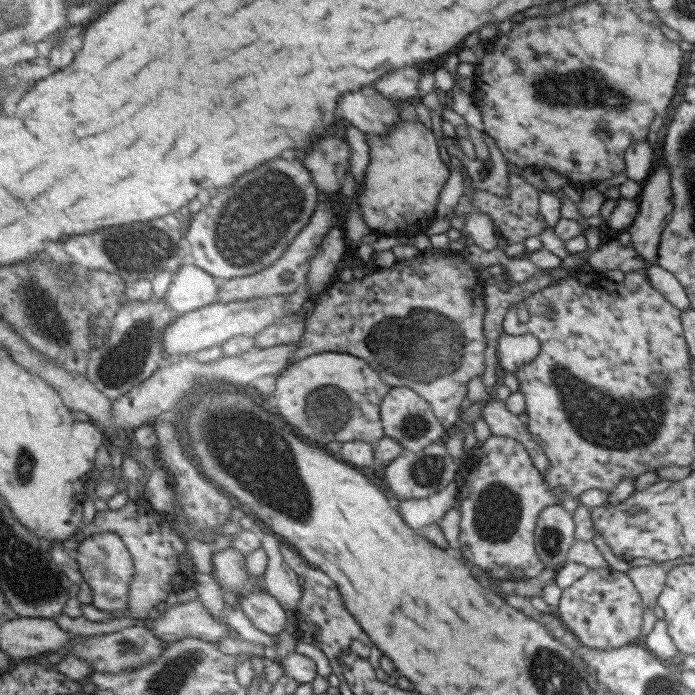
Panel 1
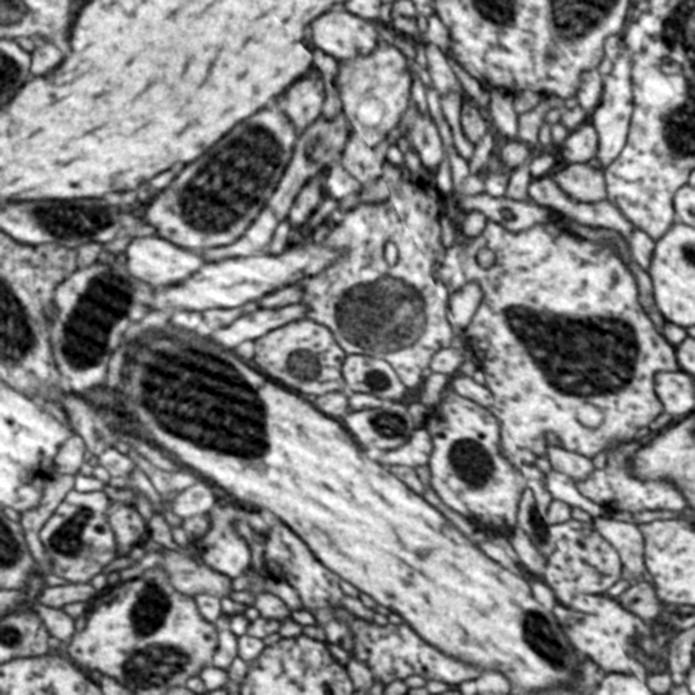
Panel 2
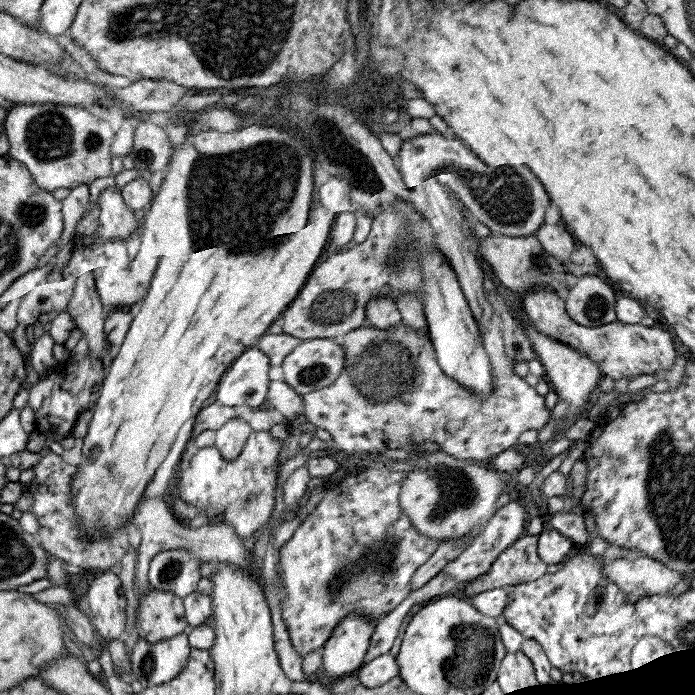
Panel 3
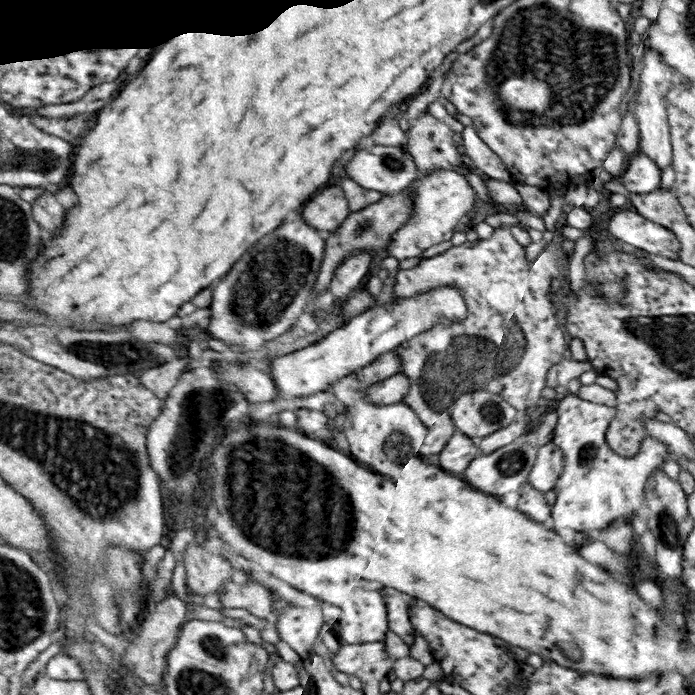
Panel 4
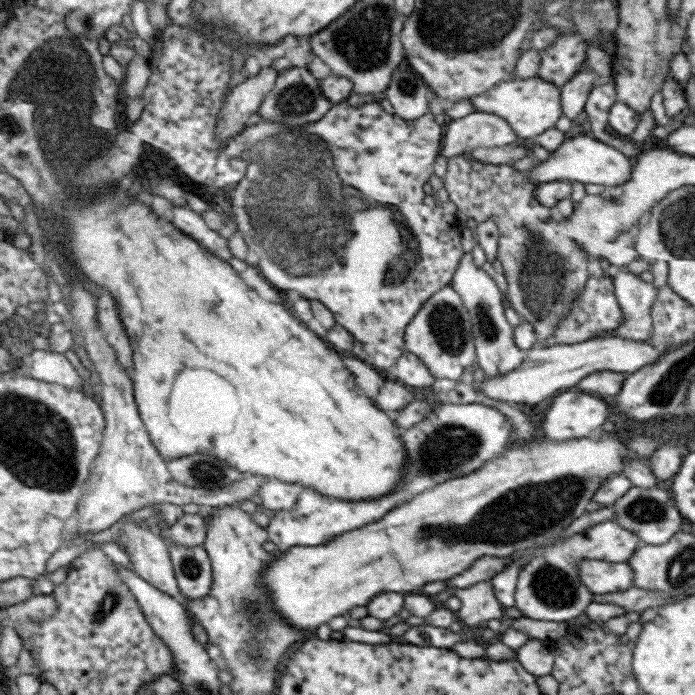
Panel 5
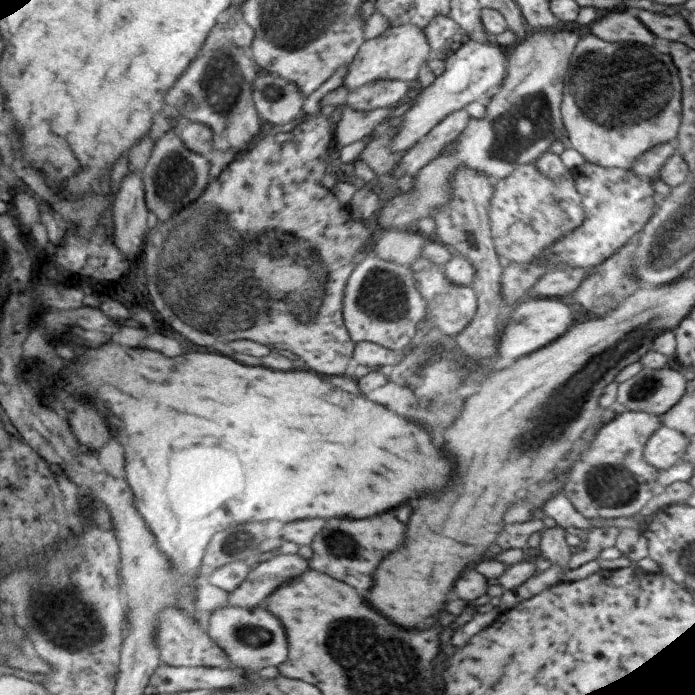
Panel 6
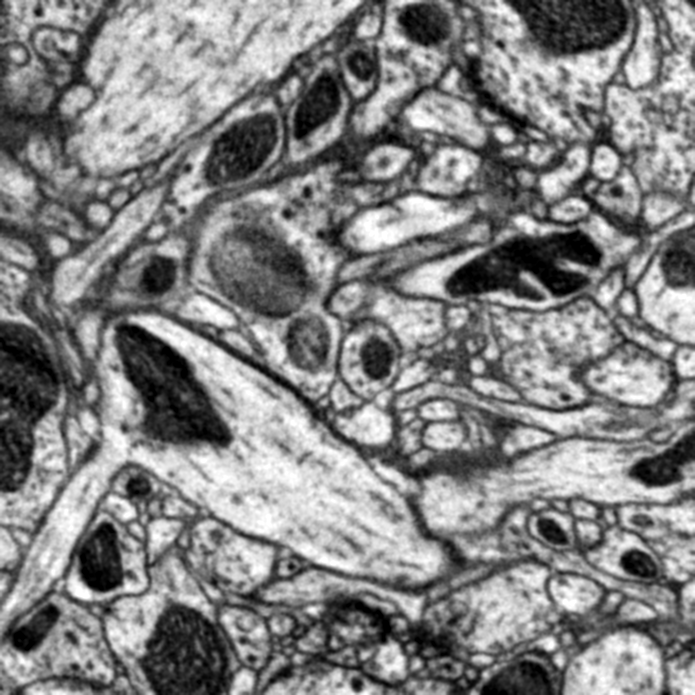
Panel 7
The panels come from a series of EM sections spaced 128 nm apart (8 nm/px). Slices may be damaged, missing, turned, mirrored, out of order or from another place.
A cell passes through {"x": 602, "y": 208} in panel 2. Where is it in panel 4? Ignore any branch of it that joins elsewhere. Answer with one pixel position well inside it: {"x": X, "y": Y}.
{"x": 630, "y": 226}

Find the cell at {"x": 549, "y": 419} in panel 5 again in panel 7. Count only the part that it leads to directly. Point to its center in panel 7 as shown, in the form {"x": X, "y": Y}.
{"x": 448, "y": 437}

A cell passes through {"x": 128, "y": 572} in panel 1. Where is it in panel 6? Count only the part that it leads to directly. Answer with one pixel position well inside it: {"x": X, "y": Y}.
{"x": 253, "y": 637}

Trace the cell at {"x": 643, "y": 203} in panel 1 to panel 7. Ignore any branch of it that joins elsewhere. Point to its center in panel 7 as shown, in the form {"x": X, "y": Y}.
{"x": 642, "y": 65}

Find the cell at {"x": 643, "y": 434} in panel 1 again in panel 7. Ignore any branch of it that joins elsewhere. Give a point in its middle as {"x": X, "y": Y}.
{"x": 546, "y": 350}

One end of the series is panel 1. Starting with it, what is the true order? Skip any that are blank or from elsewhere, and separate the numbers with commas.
1, 2, 4, 3, 7, 6, 5

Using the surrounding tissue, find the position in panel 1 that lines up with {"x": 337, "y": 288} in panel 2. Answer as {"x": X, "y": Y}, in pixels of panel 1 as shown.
{"x": 373, "y": 318}

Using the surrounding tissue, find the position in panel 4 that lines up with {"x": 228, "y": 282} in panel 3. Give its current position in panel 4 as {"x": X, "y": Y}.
{"x": 361, "y": 536}

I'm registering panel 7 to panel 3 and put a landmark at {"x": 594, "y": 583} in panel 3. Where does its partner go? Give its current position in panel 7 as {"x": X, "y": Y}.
{"x": 638, "y": 118}

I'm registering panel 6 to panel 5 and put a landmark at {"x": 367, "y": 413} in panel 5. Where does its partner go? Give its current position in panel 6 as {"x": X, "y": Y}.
{"x": 349, "y": 411}

